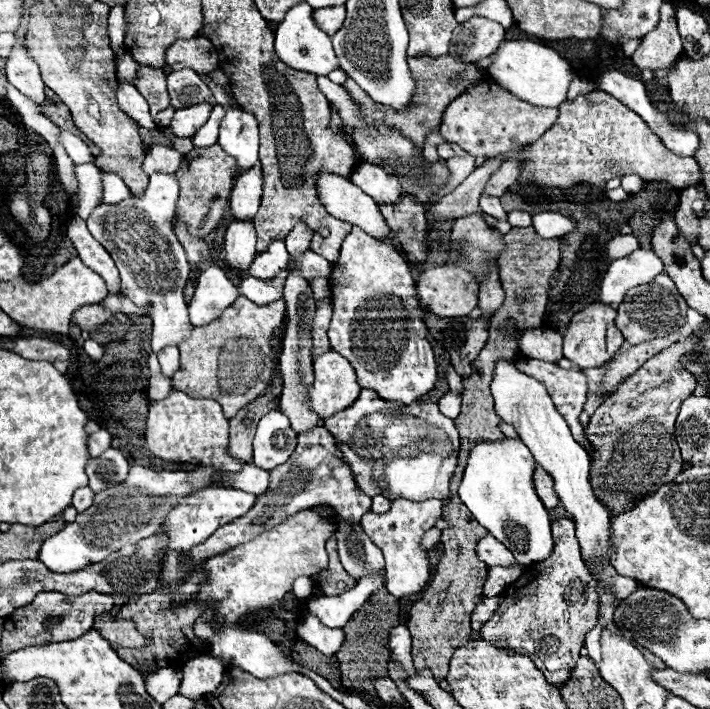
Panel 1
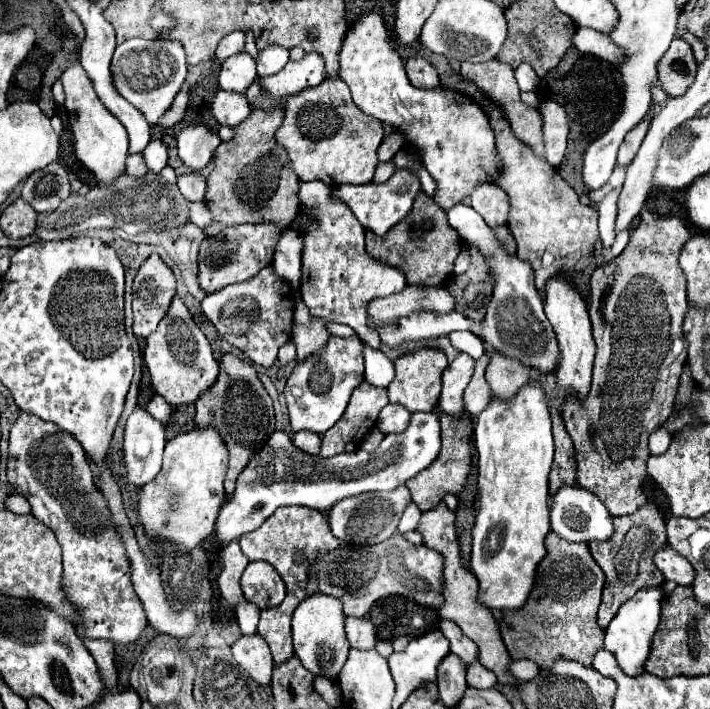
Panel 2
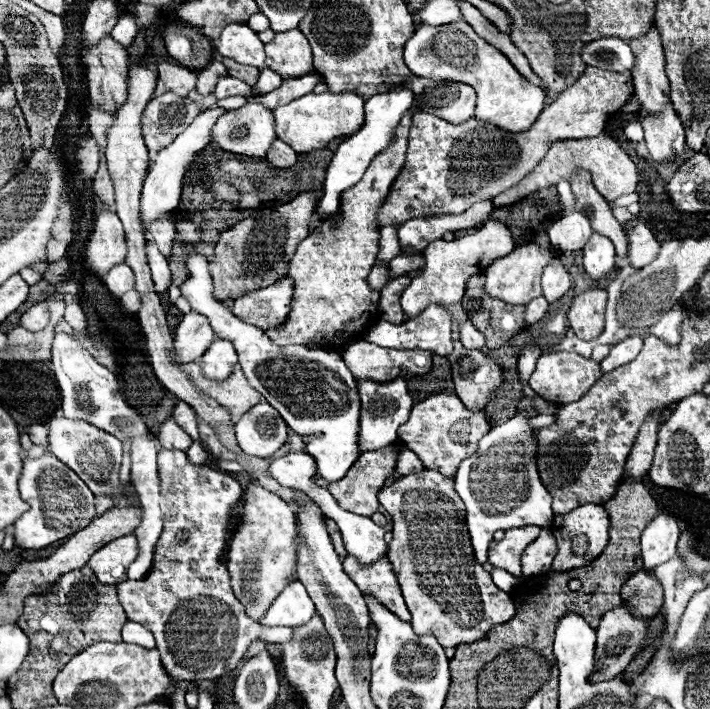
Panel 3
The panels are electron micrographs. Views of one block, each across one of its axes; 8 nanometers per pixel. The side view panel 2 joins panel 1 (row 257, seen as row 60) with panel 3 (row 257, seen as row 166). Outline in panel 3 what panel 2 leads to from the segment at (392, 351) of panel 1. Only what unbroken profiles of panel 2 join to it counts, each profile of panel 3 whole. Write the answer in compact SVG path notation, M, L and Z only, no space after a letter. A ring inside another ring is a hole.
M488 220L474 234L456 238L452 242L446 242L446 240L430 242L428 248L424 250L424 258L426 258L424 270L420 270L420 274L412 278L410 286L400 296L400 305L404 308L406 316L408 318L416 316L416 312L422 312L432 302L438 302L444 306L460 302L464 296L466 280L474 274L479 274L480 269L484 271L488 264L492 264L492 260L496 260L512 250L514 250L512 234L498 220Z

